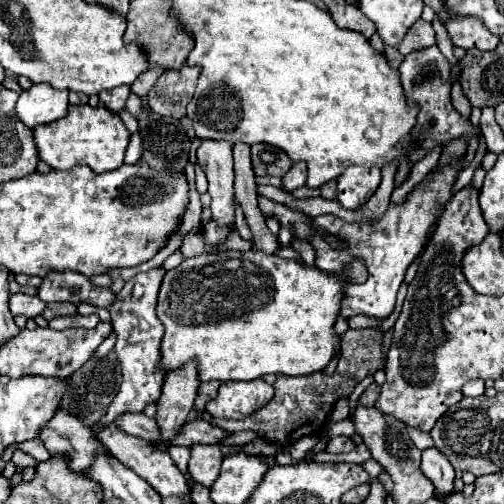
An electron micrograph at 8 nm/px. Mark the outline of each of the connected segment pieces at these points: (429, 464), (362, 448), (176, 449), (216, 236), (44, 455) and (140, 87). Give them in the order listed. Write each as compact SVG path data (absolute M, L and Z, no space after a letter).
M437 448L423 450L421 470L435 484L437 498L443 498L455 492L455 470Z
M362 443L359 446L355 446L349 454L339 454L339 458L341 458L341 460L345 460L345 462L363 464L363 462L367 462L367 460L371 458L371 454L369 454L369 449L365 444Z
M169 446L167 452L175 460L177 468L185 474L187 472L187 462L189 462L189 456L191 456L191 448L187 448L187 446Z
M211 220L209 224L203 224L203 236L205 236L205 242L209 246L221 244L229 232L231 232L231 228L221 228L221 226L217 226L215 220Z
M34 438L32 440L19 443L17 448L19 448L19 450L23 450L23 452L27 452L27 454L31 454L31 456L38 462L48 460L51 457L40 438Z
M151 68L149 72L141 74L133 84L131 84L131 92L137 94L139 98L145 98L147 92L151 90L151 86L155 84L155 80L165 72L165 68Z

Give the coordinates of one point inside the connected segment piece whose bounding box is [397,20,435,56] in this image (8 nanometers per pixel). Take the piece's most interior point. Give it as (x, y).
(422, 35)

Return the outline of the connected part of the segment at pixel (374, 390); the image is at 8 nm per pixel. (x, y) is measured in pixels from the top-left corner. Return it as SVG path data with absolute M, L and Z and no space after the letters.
M371 384L371 386L363 392L363 396L359 398L359 404L361 404L361 406L375 406L379 392L381 392L381 388L379 388L377 384Z

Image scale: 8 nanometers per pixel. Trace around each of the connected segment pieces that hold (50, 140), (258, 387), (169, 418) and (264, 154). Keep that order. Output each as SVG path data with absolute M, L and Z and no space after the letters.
M69 106L69 114L61 120L37 126L33 130L39 158L47 162L55 170L69 170L73 164L85 164L95 174L103 174L109 170L117 170L123 166L123 156L129 144L129 130L121 122L121 118L113 112L107 112L105 106L91 108L85 106Z
M261 378L253 382L225 382L219 388L217 398L209 400L207 412L213 418L241 420L257 408L263 408L273 398L273 386Z
M185 364L185 368L175 368L167 372L161 398L157 400L157 424L163 438L171 438L185 424L189 410L193 408L197 388L197 364Z
M253 144L251 164L257 176L285 176L293 162L281 148L271 144Z

